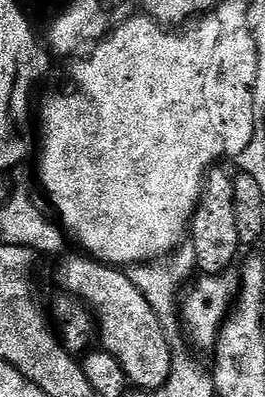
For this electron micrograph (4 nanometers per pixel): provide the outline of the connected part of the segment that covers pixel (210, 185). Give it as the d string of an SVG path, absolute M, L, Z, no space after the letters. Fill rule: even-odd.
M216 165L207 172L203 179L203 188L199 193L199 203L195 206L195 216L191 218L189 242L193 245L196 268L205 275L221 275L241 250L235 225L235 180L226 175Z

